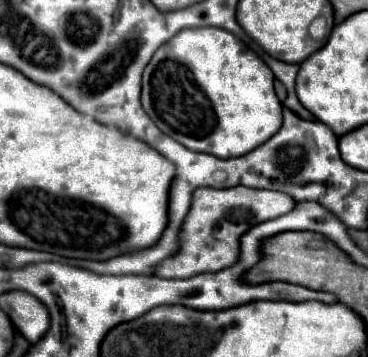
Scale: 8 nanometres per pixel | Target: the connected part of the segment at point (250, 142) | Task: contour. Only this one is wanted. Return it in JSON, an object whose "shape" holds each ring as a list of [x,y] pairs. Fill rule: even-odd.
{"shape":[[[219,27],[183,29],[171,41],[161,45],[143,73],[141,103],[151,121],[169,137],[189,147],[217,157],[239,157],[271,139],[283,123],[283,105],[273,89],[273,71],[233,33]]]}

